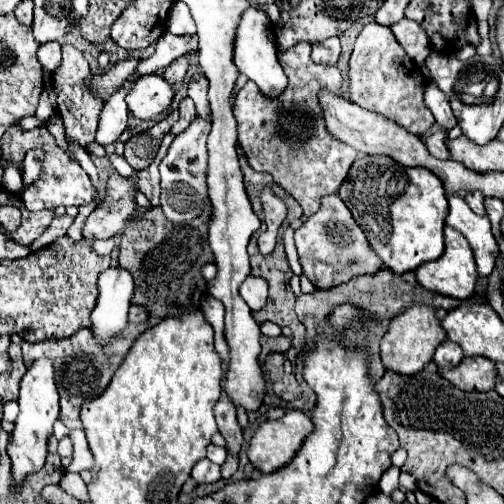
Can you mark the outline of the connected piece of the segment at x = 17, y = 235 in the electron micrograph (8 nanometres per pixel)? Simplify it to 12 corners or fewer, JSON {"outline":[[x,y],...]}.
{"outline":[[22,208],[22,224],[10,236],[30,246],[52,222],[54,210]]}

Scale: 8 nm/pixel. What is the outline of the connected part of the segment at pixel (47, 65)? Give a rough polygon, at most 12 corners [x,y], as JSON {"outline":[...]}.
{"outline":[[46,42],[36,56],[46,72],[60,64],[60,44]]}

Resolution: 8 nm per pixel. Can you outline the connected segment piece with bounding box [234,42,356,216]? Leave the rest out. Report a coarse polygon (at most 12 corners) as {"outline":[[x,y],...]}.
{"outline":[[310,42],[278,54],[278,98],[238,92],[238,138],[306,216],[338,194],[356,150],[318,94],[344,94]]}

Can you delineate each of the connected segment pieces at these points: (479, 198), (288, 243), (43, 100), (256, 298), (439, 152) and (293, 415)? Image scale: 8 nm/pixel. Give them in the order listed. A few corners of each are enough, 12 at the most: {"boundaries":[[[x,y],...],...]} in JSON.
{"boundaries":[[[468,192],[466,202],[476,214],[486,214],[484,194]],[[290,226],[282,234],[282,242],[292,272],[303,271]],[[46,86],[36,118],[44,124],[56,112],[56,92]],[[248,274],[240,286],[240,296],[250,310],[264,308],[268,282]],[[446,130],[430,134],[426,148],[432,156],[450,158]],[[300,410],[262,422],[248,458],[264,474],[292,460],[312,432]]]}

